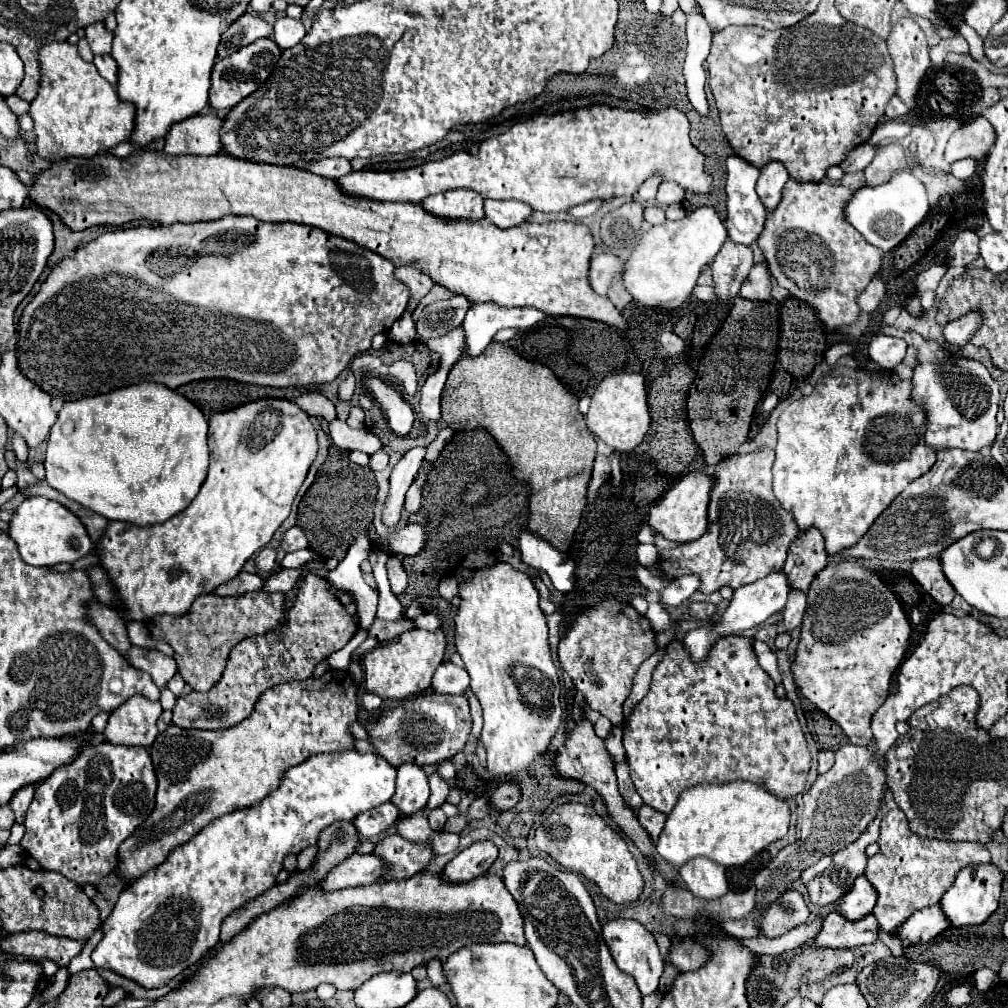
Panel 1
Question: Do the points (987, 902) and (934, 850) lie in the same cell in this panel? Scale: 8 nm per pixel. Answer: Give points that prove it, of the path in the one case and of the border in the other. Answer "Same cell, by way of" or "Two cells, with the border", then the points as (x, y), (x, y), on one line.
Two cells, with the border (938, 904), (942, 896), (955, 884), (959, 871), (967, 867), (990, 866), (992, 864)

